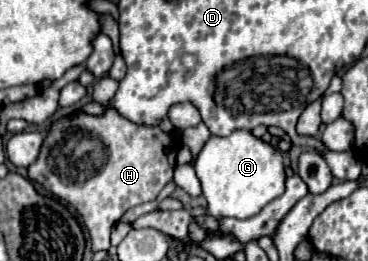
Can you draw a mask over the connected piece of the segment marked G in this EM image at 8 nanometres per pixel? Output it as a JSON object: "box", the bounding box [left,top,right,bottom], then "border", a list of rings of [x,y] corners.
{"box":[196,130,286,218],"border":[[[234,130],[230,136],[212,136],[196,158],[196,176],[214,218],[252,218],[284,190],[286,174],[278,148],[254,138],[250,130]]]}

